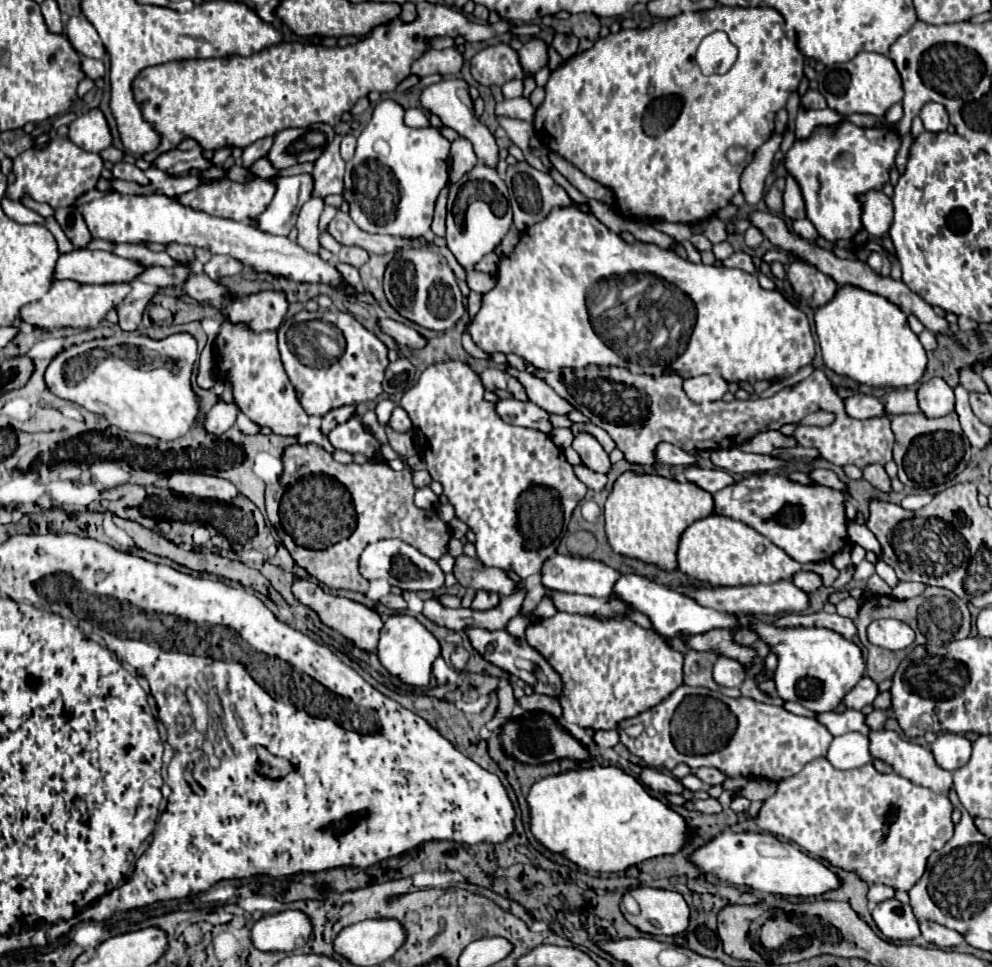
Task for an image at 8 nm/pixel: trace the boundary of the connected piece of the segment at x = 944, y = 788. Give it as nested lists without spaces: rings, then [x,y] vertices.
[[[871,731],[871,733],[869,733],[869,741],[871,741],[871,745],[869,745],[871,757],[889,763],[897,775],[909,779],[909,781],[915,783],[915,785],[929,787],[929,789],[933,789],[933,791],[937,791],[937,793],[949,793],[949,789],[953,789],[953,773],[941,769],[941,767],[935,763],[933,753],[931,753],[927,747],[917,745],[917,743],[911,741],[911,739],[903,739],[903,737],[899,737],[895,731]]]

